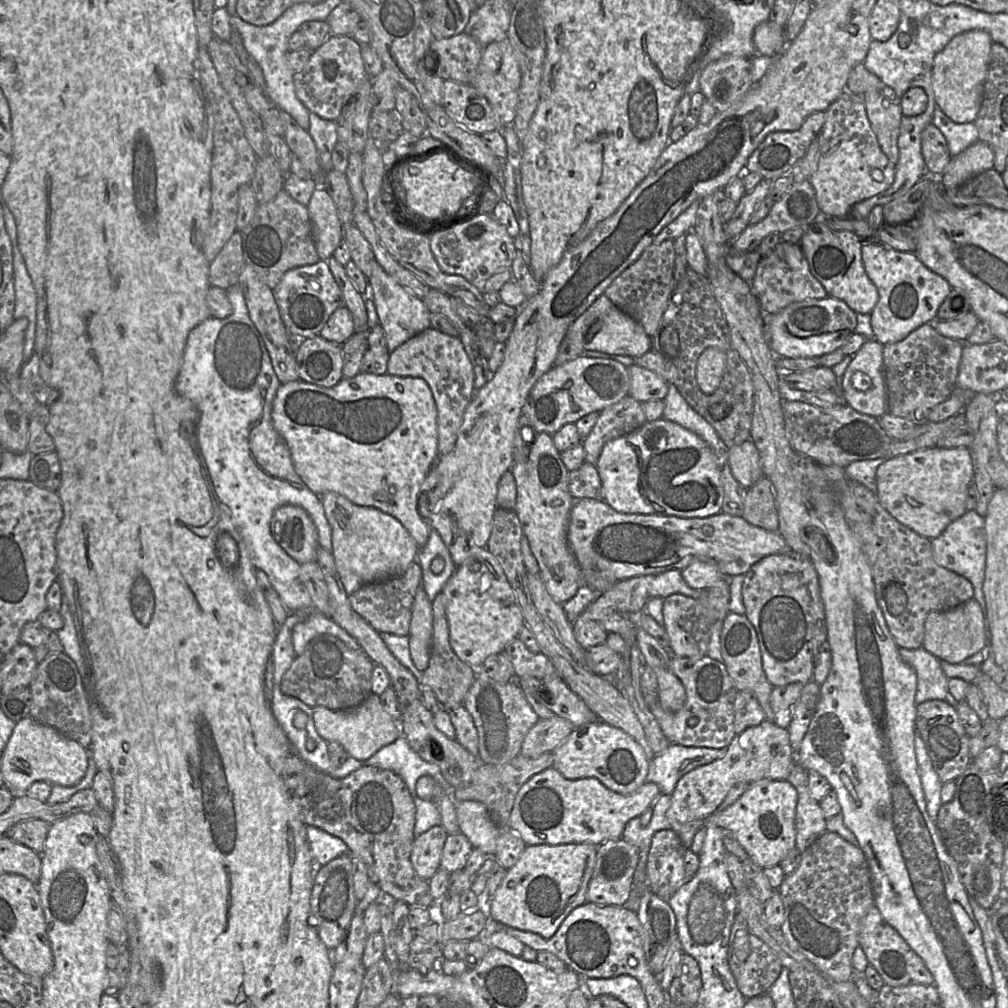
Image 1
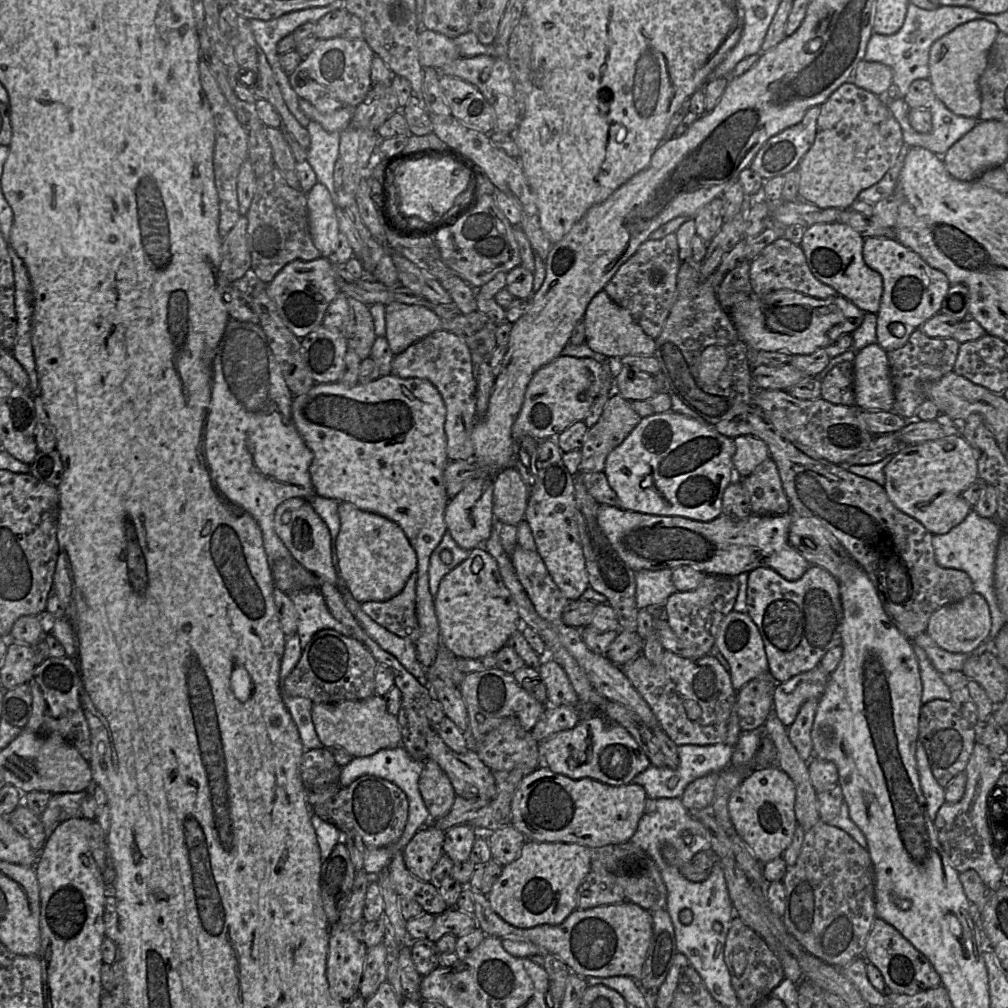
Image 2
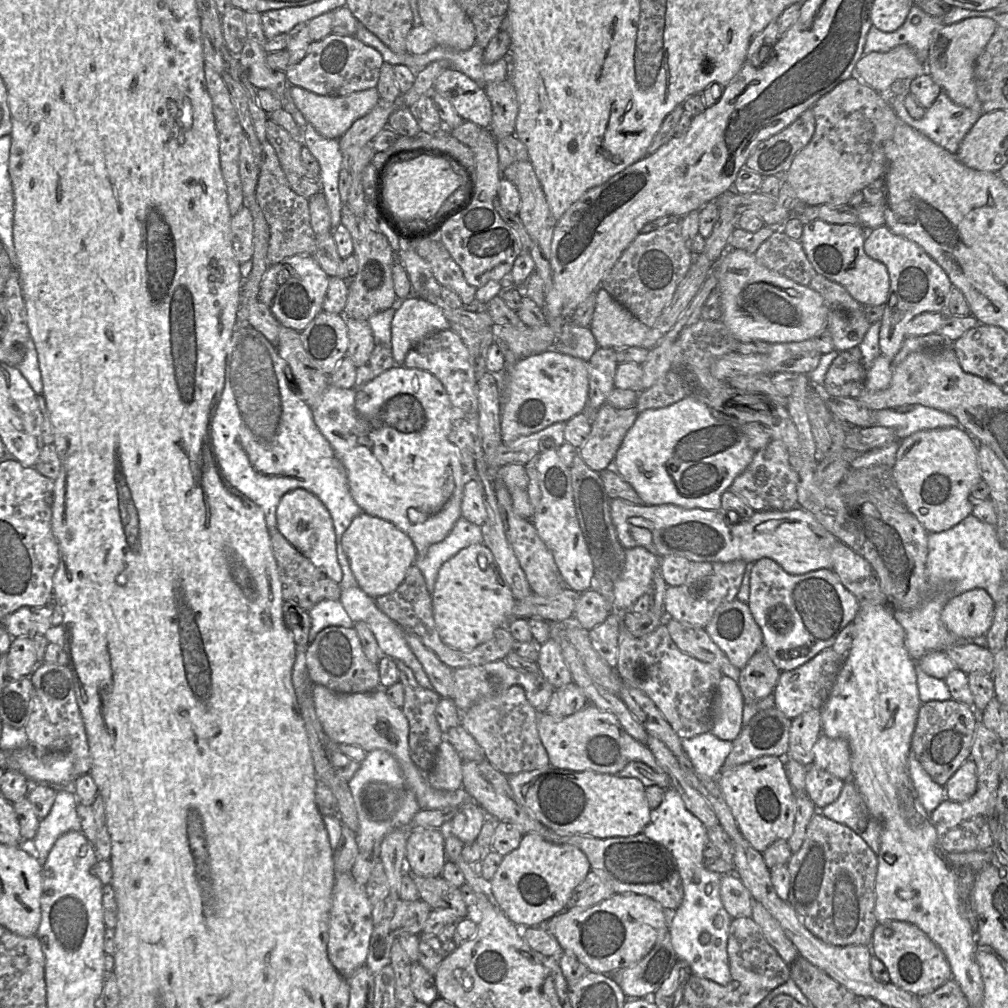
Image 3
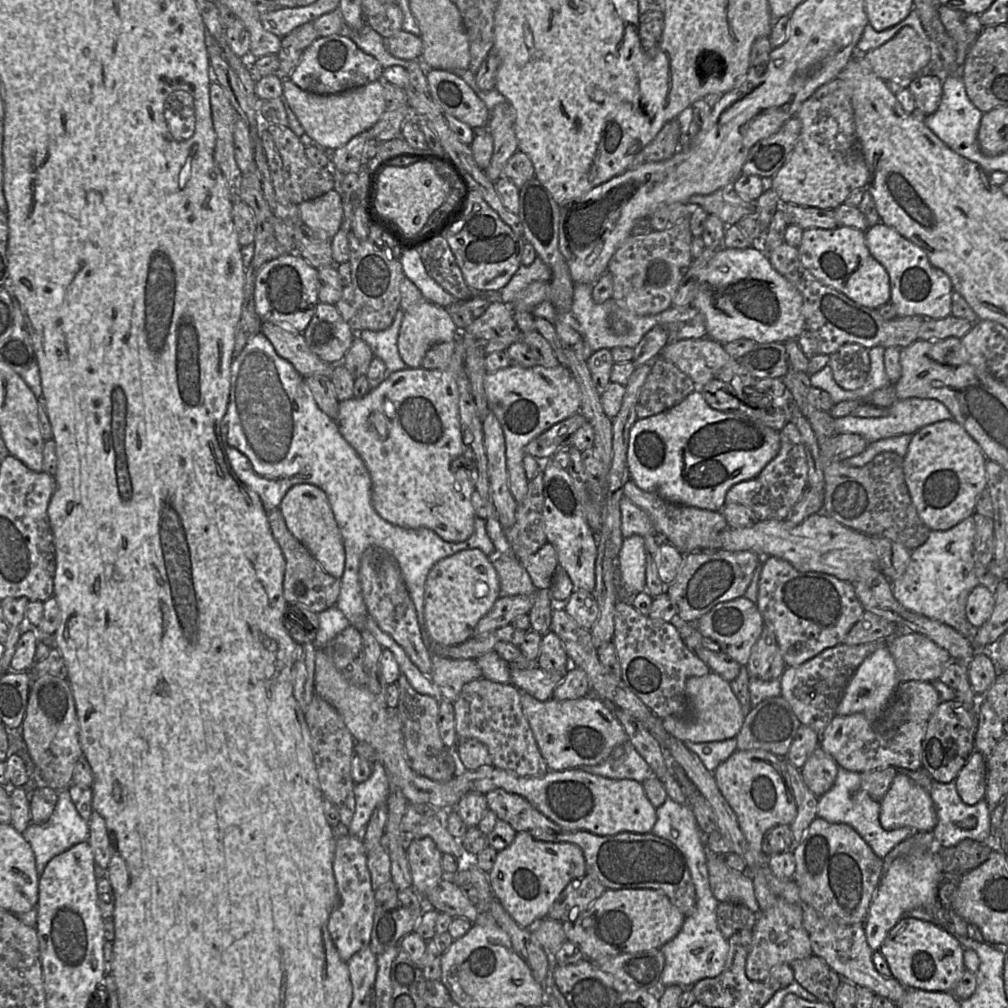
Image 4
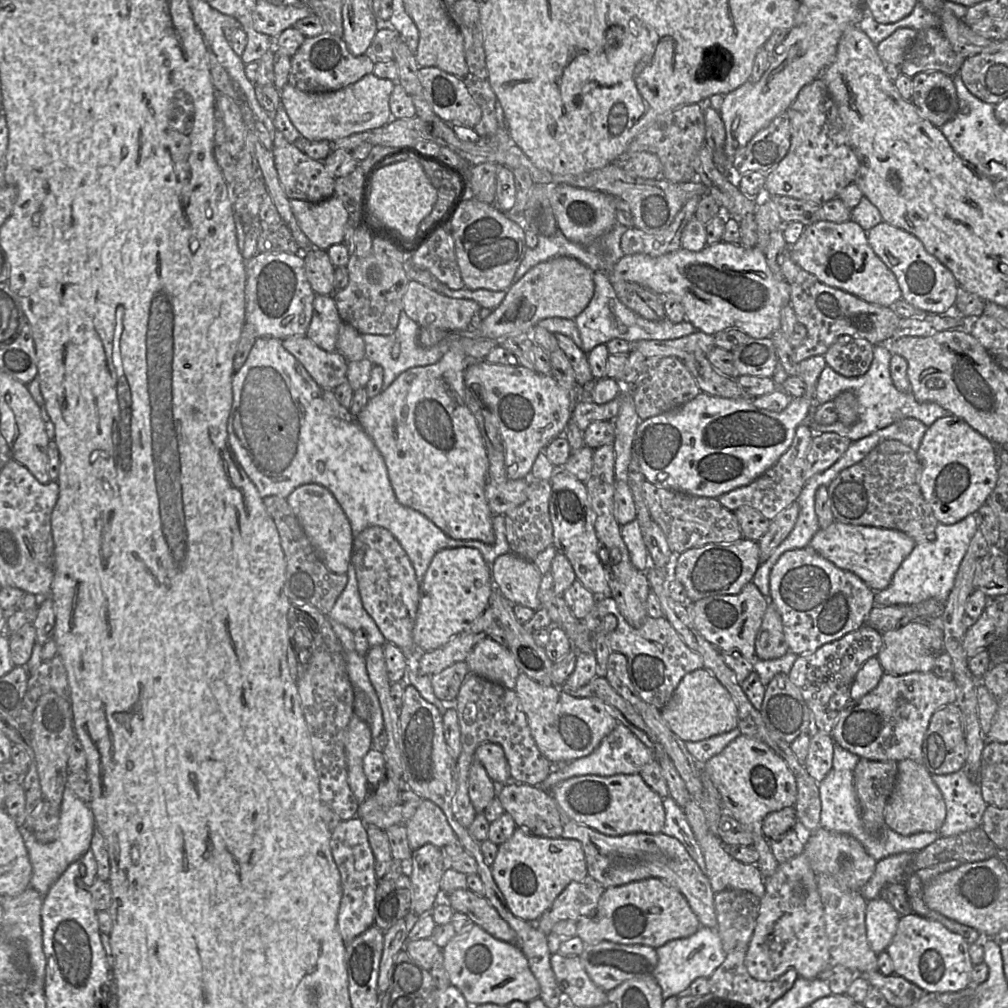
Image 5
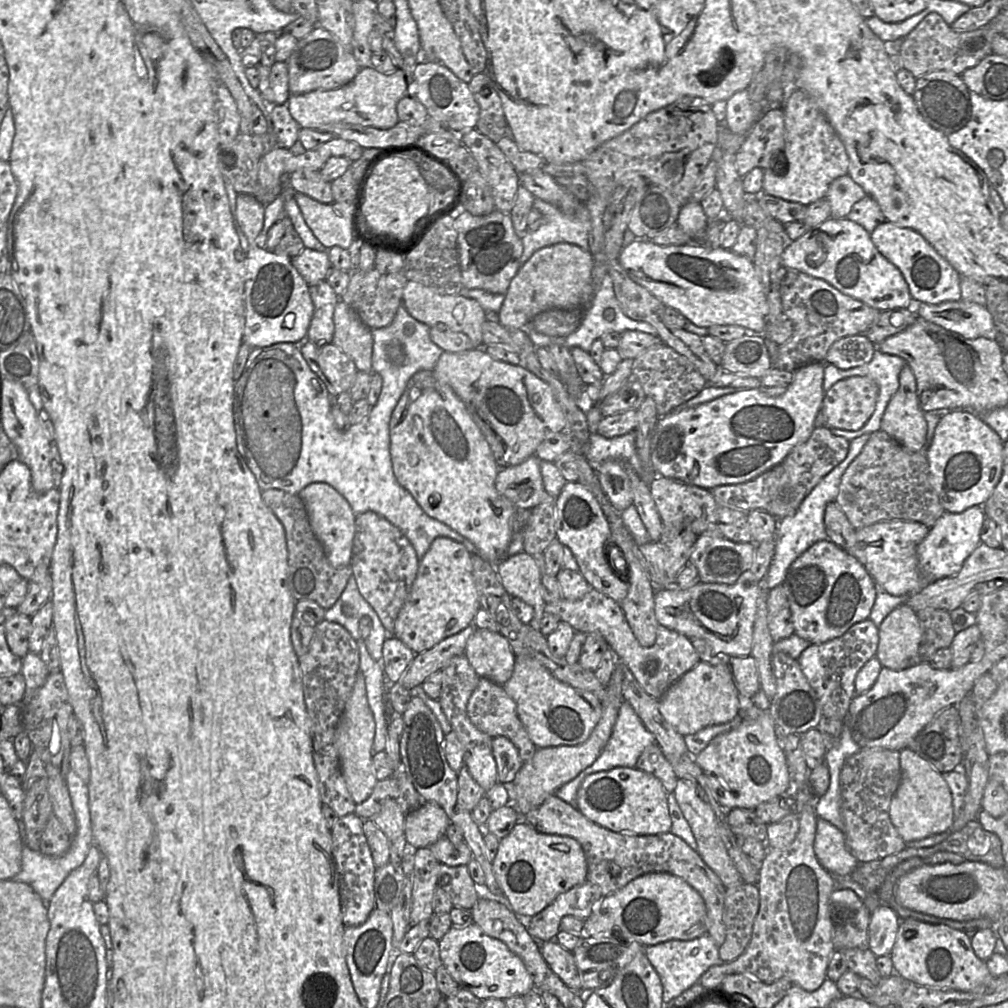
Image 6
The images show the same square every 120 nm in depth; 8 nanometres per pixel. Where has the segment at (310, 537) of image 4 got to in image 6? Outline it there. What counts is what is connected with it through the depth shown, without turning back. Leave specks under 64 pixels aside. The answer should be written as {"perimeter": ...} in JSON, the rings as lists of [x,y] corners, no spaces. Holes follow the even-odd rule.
{"perimeter":[[[324,482],[311,483],[297,495],[305,505],[311,528],[323,545],[329,563],[336,568],[350,565],[356,515],[348,501],[335,488]]]}

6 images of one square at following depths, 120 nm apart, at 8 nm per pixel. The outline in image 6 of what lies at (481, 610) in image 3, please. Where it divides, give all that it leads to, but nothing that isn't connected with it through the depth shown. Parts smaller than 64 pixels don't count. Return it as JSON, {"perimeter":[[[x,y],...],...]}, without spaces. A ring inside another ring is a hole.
{"perimeter":[[[437,537],[420,559],[417,575],[394,626],[394,636],[415,654],[427,651],[473,625],[481,607],[471,556],[464,545],[447,537]]]}

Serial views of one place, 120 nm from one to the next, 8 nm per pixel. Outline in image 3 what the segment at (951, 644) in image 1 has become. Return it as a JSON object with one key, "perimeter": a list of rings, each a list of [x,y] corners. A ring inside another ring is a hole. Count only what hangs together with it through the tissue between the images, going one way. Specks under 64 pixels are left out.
{"perimeter":[[[974,588],[950,598],[941,612],[941,621],[952,634],[974,639],[985,636],[991,626],[994,601],[981,588]]]}

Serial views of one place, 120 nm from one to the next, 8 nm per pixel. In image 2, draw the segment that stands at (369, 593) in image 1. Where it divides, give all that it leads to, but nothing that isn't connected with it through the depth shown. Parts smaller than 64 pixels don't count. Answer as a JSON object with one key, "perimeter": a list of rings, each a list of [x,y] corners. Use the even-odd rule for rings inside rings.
{"perimeter":[[[417,572],[411,573],[404,588],[386,601],[367,601],[361,609],[393,634],[415,643],[420,635],[416,617]]]}

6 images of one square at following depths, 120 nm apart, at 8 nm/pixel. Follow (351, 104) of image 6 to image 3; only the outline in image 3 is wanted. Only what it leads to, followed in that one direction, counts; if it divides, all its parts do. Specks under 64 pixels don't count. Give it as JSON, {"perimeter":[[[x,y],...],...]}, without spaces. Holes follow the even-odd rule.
{"perimeter":[[[292,85],[290,87],[290,94],[294,104],[303,114],[307,122],[319,134],[329,139],[339,139],[357,119],[369,113],[380,99],[376,87],[344,96],[323,96]]]}

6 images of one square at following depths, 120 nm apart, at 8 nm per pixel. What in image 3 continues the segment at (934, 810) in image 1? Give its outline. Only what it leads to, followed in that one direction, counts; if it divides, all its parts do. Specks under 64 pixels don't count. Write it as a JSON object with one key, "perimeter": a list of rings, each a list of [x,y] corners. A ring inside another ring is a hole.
{"perimeter":[[[912,752],[908,756],[907,768],[918,798],[930,815],[945,799],[945,789],[931,779]]]}

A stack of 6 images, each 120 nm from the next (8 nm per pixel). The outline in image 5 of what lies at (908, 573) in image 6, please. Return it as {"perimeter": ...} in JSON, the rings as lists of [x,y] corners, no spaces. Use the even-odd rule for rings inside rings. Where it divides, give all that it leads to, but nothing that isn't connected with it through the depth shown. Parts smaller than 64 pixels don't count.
{"perimeter":[[[834,521],[816,532],[809,547],[838,568],[857,575],[873,591],[881,591],[890,584],[894,573],[915,544],[911,537],[898,530]]]}

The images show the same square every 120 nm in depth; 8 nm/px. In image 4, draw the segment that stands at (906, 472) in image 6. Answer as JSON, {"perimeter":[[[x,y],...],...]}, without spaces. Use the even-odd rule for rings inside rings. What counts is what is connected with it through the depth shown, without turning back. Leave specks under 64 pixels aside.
{"perimeter":[[[885,451],[877,454],[862,467],[848,466],[842,461],[827,463],[824,468],[824,506],[823,511],[840,524],[853,528],[872,537],[886,537],[913,550],[928,538],[930,529],[919,518],[911,500],[904,479],[904,458],[895,452]]]}

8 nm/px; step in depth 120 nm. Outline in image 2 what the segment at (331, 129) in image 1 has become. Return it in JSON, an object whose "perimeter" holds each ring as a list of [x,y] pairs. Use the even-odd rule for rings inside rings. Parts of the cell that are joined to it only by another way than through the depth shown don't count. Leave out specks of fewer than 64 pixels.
{"perimeter":[[[310,120],[306,127],[310,138],[306,161],[314,170],[317,182],[326,186],[333,203],[337,204],[337,193],[334,186],[334,165],[339,158],[341,132],[326,131],[319,123]]]}

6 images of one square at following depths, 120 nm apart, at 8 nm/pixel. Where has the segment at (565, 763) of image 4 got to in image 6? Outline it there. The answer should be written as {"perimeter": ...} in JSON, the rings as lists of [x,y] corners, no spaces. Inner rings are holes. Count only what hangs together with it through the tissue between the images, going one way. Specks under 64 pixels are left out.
{"perimeter":[[[529,656],[515,657],[513,674],[502,686],[514,700],[519,718],[537,748],[580,745],[601,718],[602,705],[596,696],[558,680]]]}

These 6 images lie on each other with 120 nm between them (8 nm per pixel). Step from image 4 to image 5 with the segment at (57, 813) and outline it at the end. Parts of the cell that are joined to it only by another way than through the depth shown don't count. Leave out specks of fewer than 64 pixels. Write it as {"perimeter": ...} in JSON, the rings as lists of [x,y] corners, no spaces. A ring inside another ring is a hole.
{"perimeter":[[[66,786],[60,805],[60,821],[54,841],[50,843],[39,842],[33,831],[26,826],[21,826],[19,830],[32,864],[31,887],[45,896],[67,867],[90,849],[95,831],[95,820],[89,805],[80,800],[71,788]]]}

